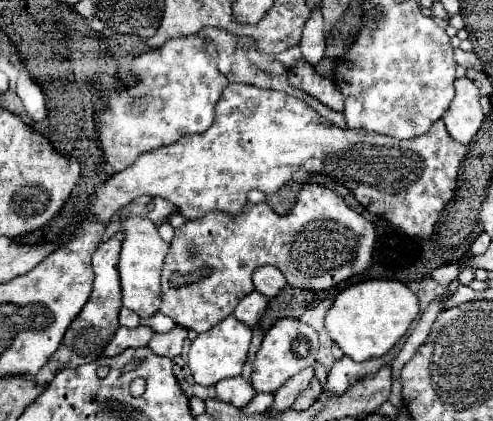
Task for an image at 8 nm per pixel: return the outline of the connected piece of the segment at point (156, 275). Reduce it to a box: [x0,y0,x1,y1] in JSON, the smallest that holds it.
[107,216,169,318]

